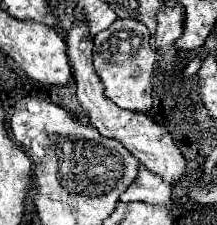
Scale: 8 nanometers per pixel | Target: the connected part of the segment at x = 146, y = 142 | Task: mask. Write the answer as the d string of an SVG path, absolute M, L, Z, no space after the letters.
M82 21L72 23L72 29L68 33L68 57L70 57L70 67L76 77L76 95L80 105L86 109L92 125L104 135L120 141L128 151L132 151L142 165L146 165L148 171L160 175L166 183L172 183L182 177L184 173L184 157L180 149L176 147L172 135L158 123L154 123L148 115L144 113L134 113L116 107L106 95L104 95L104 85L100 77L94 71L92 65L92 39L88 37L88 29L84 27Z

